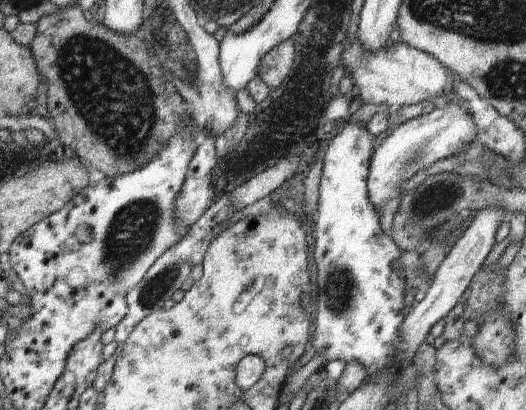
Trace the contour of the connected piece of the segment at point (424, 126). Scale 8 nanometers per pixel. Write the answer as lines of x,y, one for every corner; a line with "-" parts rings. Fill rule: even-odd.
458,98
457,100
450,102
447,108
433,107
431,110
424,115
414,117
398,127
394,128
391,134
388,134
375,148
370,158
371,166
368,170
367,177
367,192
369,202
377,210
376,214
381,218
381,206
382,202
387,199
397,198
403,194
403,186
421,170
426,170
429,166
433,166
437,160
441,158
447,158
447,156
457,155
464,150
466,145
472,145
477,142
477,131
474,118
469,112
466,112
462,106
462,101

